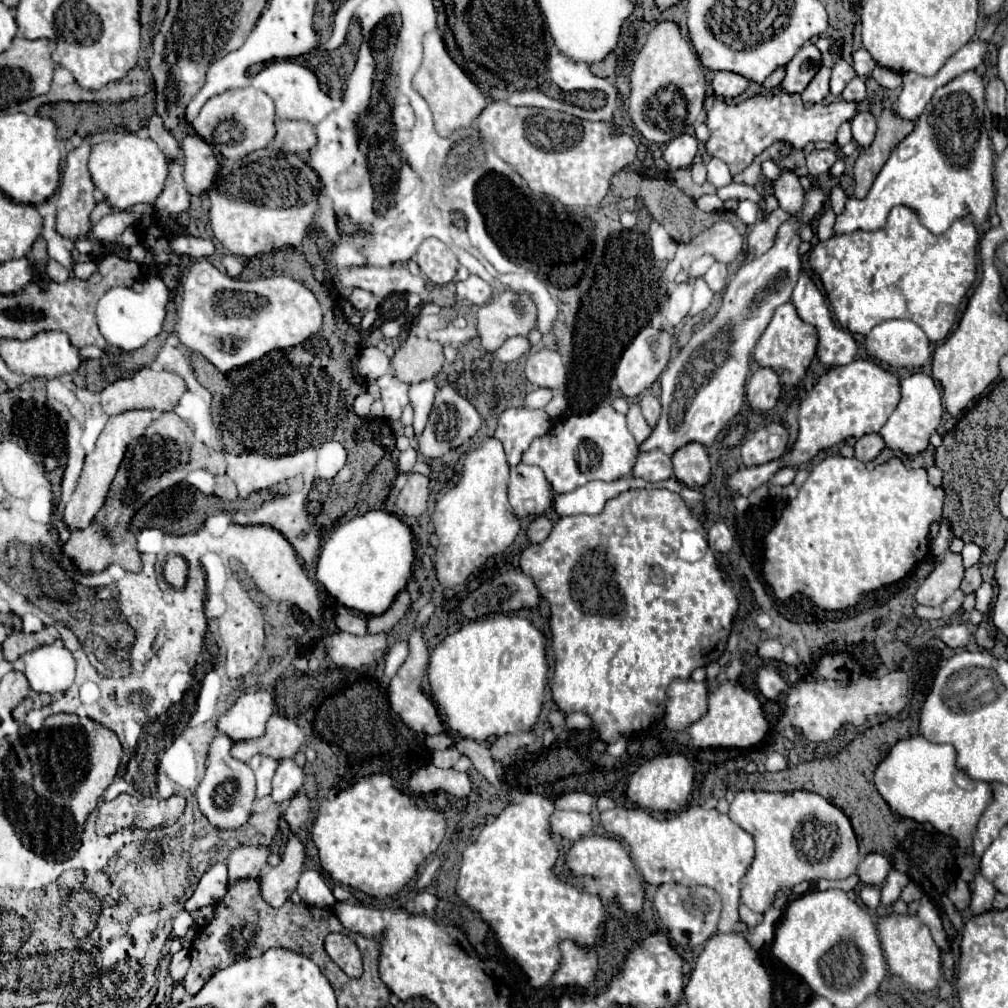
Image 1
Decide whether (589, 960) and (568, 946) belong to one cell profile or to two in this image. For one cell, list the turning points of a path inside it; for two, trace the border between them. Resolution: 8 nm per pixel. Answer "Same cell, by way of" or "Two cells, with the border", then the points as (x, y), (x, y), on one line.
Same cell, by way of (579, 955)

